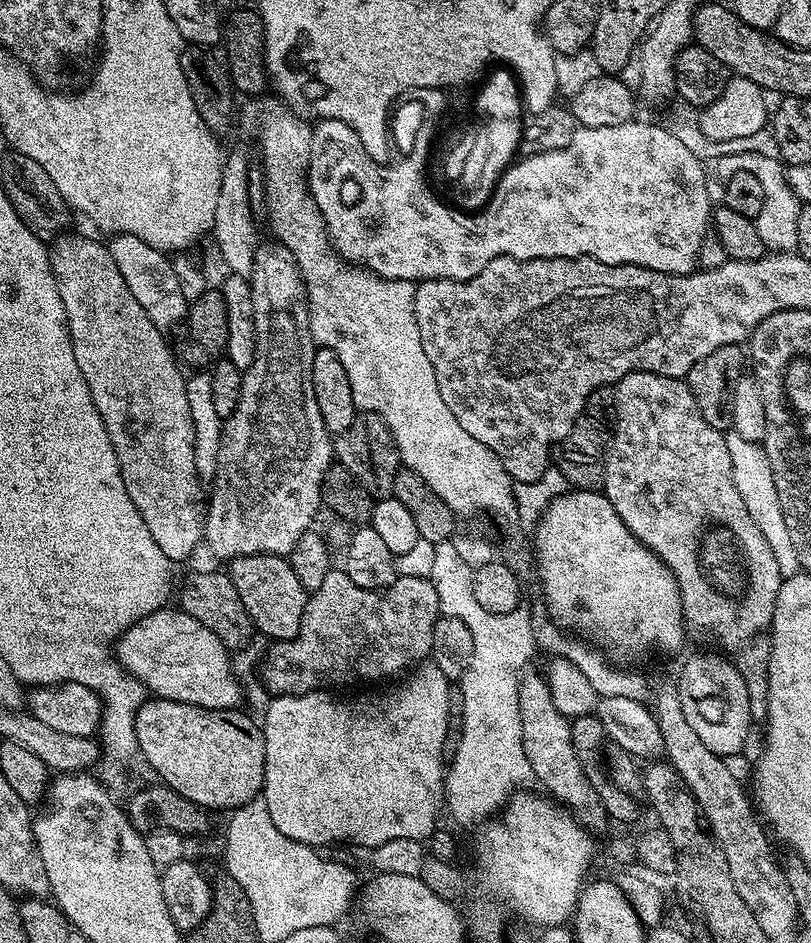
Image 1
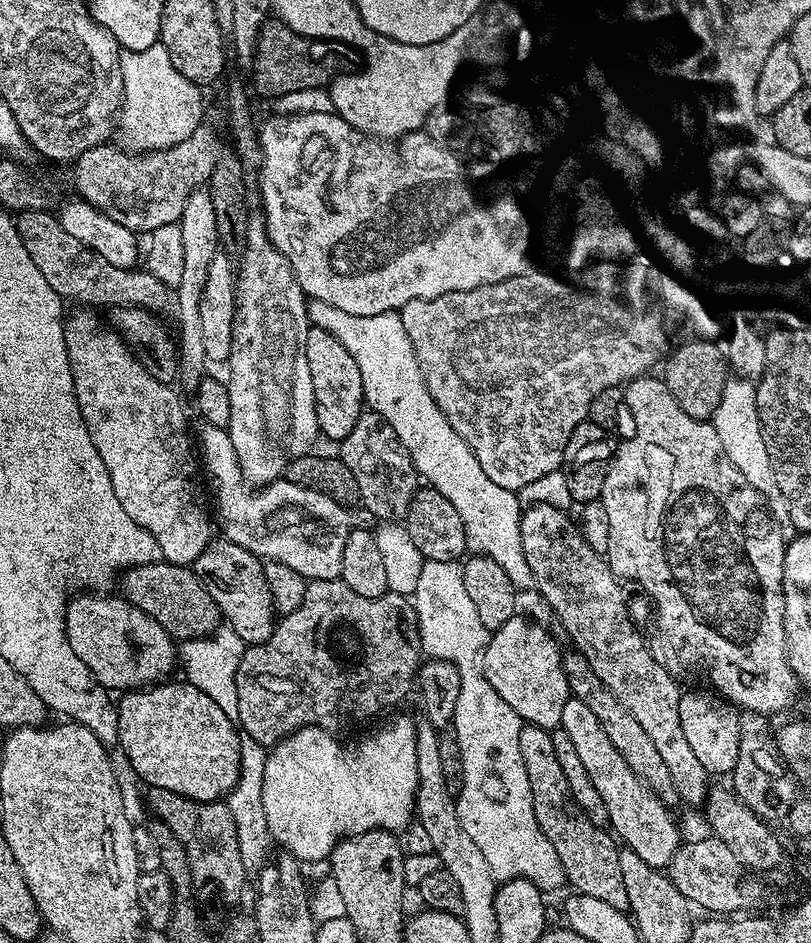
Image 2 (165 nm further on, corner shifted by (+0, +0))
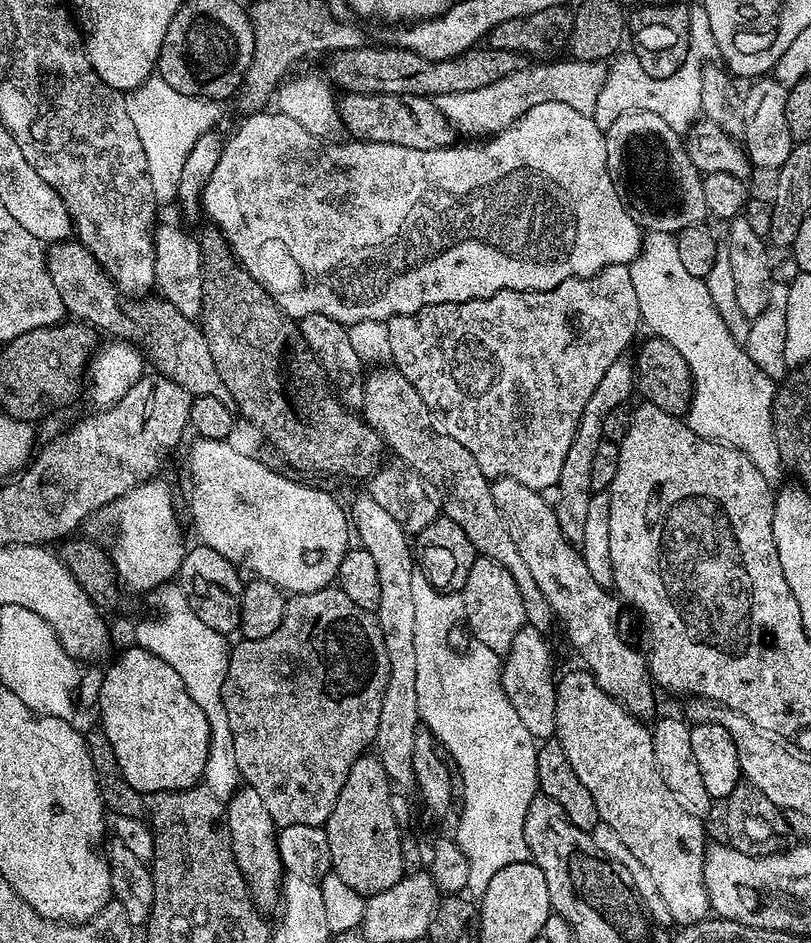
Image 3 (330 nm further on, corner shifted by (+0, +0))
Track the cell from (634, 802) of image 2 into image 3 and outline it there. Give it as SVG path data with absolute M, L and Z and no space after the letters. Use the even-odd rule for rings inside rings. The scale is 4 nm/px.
M586 670L568 672L555 681L557 698L557 720L555 739L559 740L562 750L566 750L566 758L570 758L570 766L574 766L574 774L578 774L582 786L590 790L590 798L594 798L594 806L598 806L600 819L606 826L614 826L614 830L626 842L630 854L650 870L650 878L654 878L654 886L658 886L658 894L662 894L662 902L666 902L669 917L677 920L677 925L696 924L699 920L707 920L710 916L708 894L704 881L704 840L705 821L699 816L682 810L674 799L674 794L666 790L666 782L662 782L662 774L654 758L654 742L649 725L637 718L617 702L613 696L606 694L602 686Z

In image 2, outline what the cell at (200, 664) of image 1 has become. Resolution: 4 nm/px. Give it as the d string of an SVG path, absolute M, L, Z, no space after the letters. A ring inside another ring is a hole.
M108 594L73 595L64 610L64 629L70 642L70 650L78 654L78 658L96 679L96 683L101 684L106 690L139 690L171 677L168 675L171 674L172 667L176 668L178 664L178 648L167 630L119 595L104 595Z

